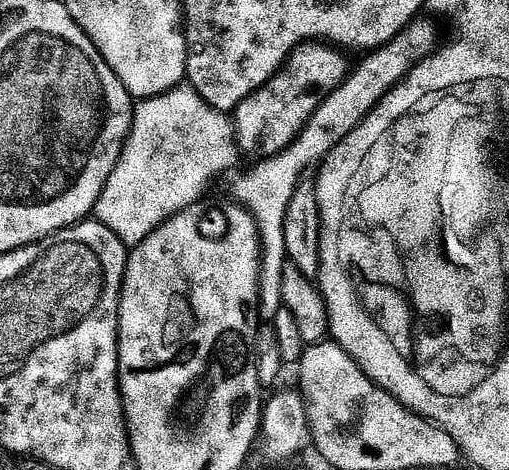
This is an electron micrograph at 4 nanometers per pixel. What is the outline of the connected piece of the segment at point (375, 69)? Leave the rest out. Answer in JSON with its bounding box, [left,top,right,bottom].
[232,18,436,320]

